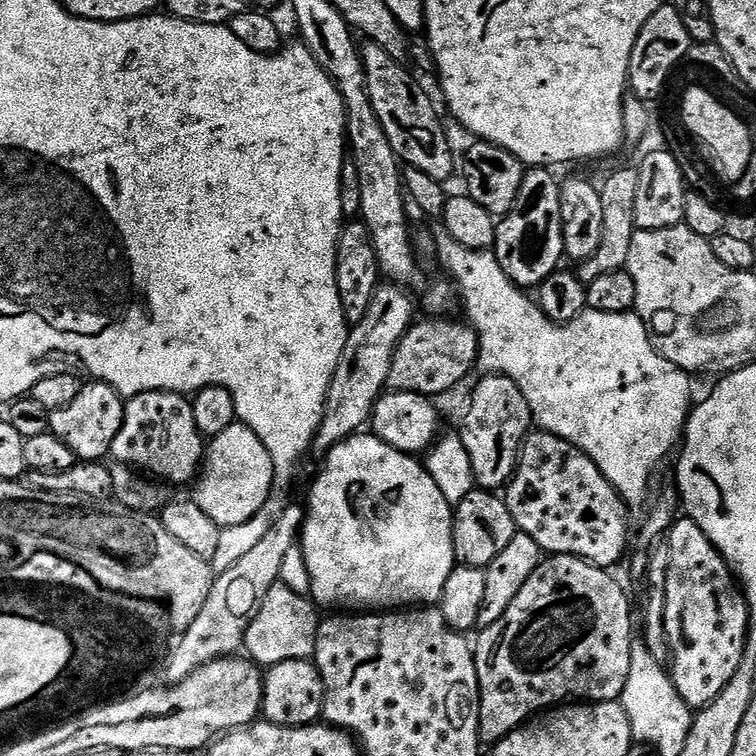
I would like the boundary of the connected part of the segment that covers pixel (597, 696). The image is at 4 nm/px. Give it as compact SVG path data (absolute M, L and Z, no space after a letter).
M549 555L547 559L540 563L538 570L534 570L534 574L530 574L530 578L526 578L526 586L522 586L522 590L518 590L518 598L514 598L514 602L510 602L506 614L502 614L502 618L498 618L498 622L494 622L494 626L485 628L479 633L480 637L474 640L474 651L478 686L480 687L481 745L495 746L498 741L510 735L516 728L527 724L537 714L557 706L567 705L569 701L619 701L622 690L626 686L626 678L630 678L630 654L634 643L634 637L632 637L632 604L628 601L623 586L614 577L608 575L612 574L609 574L603 568L588 563L586 560L580 560L577 556Z

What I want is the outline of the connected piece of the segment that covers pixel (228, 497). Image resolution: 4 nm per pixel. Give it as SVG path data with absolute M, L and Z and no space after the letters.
M242 423L231 424L222 434L211 437L210 443L206 448L206 455L202 461L202 471L195 481L194 499L197 506L214 518L214 522L220 529L242 526L242 522L250 522L262 510L262 506L272 497L272 489L276 482L274 474L274 462L270 458L270 450L262 446L262 438L254 434Z

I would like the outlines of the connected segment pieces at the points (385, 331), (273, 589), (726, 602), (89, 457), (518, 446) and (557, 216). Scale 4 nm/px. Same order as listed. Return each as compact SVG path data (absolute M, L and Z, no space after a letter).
M380 285L365 317L349 329L346 346L324 404L323 420L312 440L310 452L318 460L327 456L334 445L359 433L363 429L361 427L371 421L373 406L387 387L394 350L415 319L414 306L403 292L399 285Z
M277 582L270 586L260 608L254 617L247 621L242 647L247 659L253 664L271 666L315 657L316 635L322 619L321 613L316 611L317 605L308 596L298 595L290 585Z
M677 519L668 531L666 543L669 568L665 582L664 633L670 649L670 675L678 694L682 694L682 702L699 710L726 690L730 678L734 678L744 661L744 648L748 645L748 601L724 557L692 520Z
M85 383L82 394L78 394L78 398L70 402L70 406L62 406L62 410L51 413L50 431L62 442L66 442L70 450L74 450L77 461L103 461L112 451L112 443L114 438L118 438L118 430L122 430L125 403L125 397L119 396L109 384Z
M491 374L481 377L472 392L472 401L468 404L468 413L458 435L462 446L466 446L466 454L470 454L473 481L485 492L499 493L507 489L509 480L516 473L524 439L533 431L532 407L510 378Z
M532 166L525 171L522 178L522 190L512 211L503 217L496 226L494 251L498 266L516 285L525 290L536 290L550 274L561 267L564 255L564 223L562 222L561 181L551 176L544 166Z

